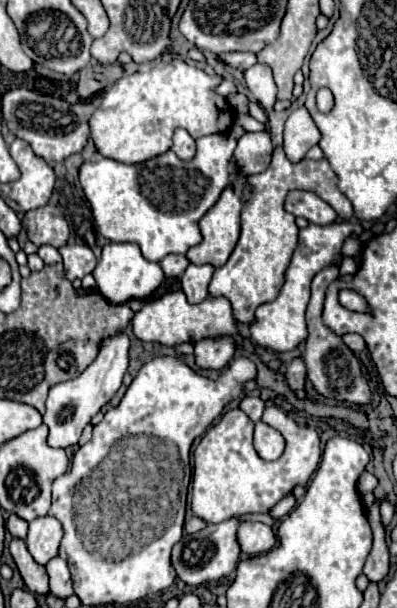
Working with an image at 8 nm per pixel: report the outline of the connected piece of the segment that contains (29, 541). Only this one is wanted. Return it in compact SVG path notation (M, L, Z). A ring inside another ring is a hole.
M43 516L29 522L25 544L29 554L35 558L35 562L45 566L51 558L57 556L61 536L63 536L61 524L51 516Z

